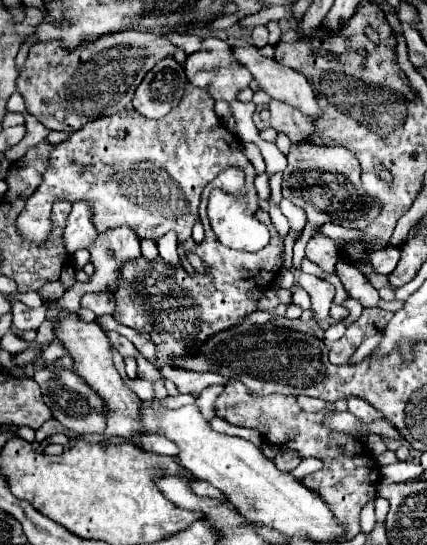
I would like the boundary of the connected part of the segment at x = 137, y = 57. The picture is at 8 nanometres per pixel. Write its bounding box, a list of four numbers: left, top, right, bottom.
[17,30,175,132]

